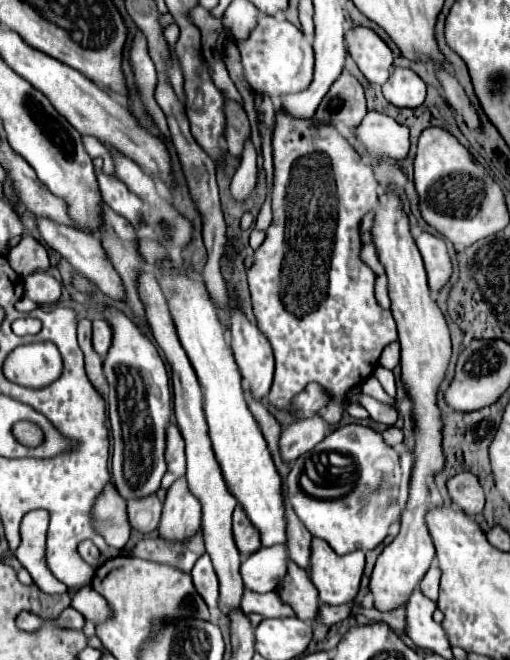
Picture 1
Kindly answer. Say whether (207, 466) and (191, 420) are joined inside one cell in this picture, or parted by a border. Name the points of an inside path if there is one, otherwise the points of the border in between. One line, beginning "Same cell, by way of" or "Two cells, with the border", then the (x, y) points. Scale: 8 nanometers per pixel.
Same cell, by way of (201, 443)

